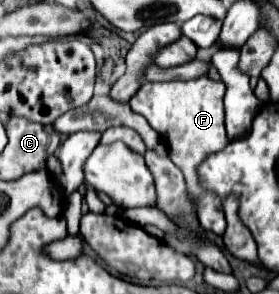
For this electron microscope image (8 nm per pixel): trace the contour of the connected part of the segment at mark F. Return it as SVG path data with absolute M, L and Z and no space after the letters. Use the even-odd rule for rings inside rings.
M203 75L193 81L143 83L129 101L132 110L145 117L149 121L149 125L157 133L163 135L161 139L165 141L165 145L169 149L169 159L183 171L187 191L197 201L199 223L203 225L205 231L211 231L215 235L221 235L225 229L223 205L221 205L219 197L215 197L211 193L203 193L203 189L199 189L195 169L207 155L223 149L229 143L227 133L225 133L223 97L225 97L223 81L211 81L209 77ZM181 113L183 113L183 121L175 121L175 119L181 119Z

